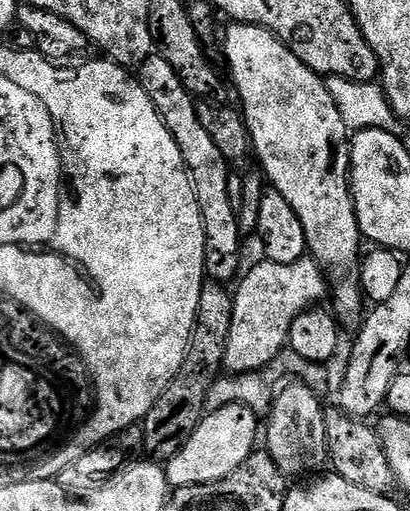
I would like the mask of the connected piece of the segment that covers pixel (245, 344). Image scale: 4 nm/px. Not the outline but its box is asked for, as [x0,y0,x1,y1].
[225,259,324,373]

